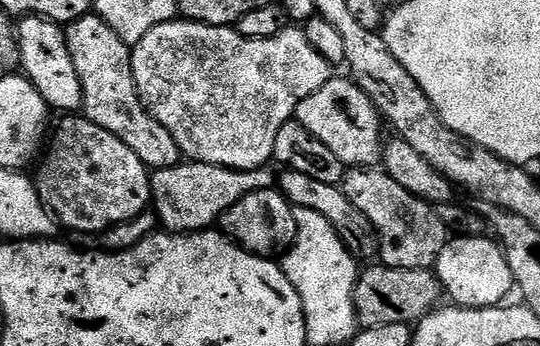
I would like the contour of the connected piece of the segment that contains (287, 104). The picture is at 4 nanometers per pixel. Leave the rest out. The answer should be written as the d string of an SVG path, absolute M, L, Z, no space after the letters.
M175 18L166 24L148 30L148 34L144 34L144 38L140 38L140 42L133 45L130 57L132 58L134 81L138 87L138 97L142 99L147 110L162 123L164 130L168 130L168 134L172 134L172 138L176 138L183 157L199 164L215 164L225 168L235 168L241 172L267 167L273 161L276 134L280 134L280 126L295 119L300 102L304 102L304 98L308 98L308 94L316 94L316 90L320 90L320 86L324 86L324 82L332 79L332 65L324 58L320 58L320 54L316 54L316 50L312 50L305 31L298 26L288 26L283 32L272 38L253 40L241 36L237 27L234 26L217 28L211 24L198 24L194 20Z

